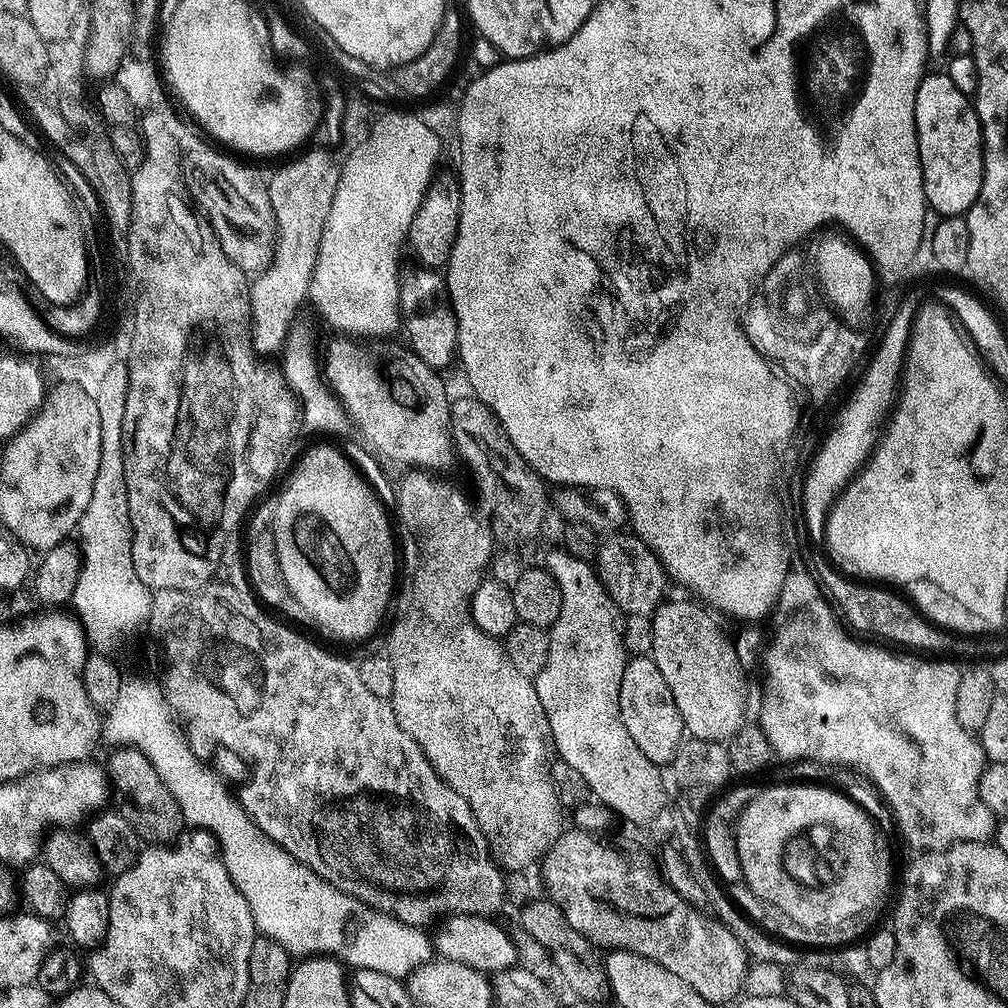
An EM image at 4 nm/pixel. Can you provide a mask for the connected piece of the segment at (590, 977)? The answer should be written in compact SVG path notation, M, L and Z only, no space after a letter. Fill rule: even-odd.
M541 898L541 900L529 899L518 920L519 927L523 928L534 942L538 942L544 947L545 953L556 963L556 968L560 971L560 976L564 979L564 984L580 1000L585 1000L588 1004L600 1004L605 999L611 997L612 987L608 984L608 975L604 969L604 962L601 953L590 943L590 941L578 934L570 922L566 922L566 916L551 900Z

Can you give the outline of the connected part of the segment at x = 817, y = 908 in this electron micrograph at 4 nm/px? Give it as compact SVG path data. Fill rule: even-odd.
M780 784L777 788L760 790L757 798L753 800L741 814L736 824L738 856L741 858L741 874L743 883L750 886L753 897L773 904L782 914L786 914L794 922L807 928L829 928L839 924L852 922L855 916L868 912L884 896L888 888L888 879L892 876L892 856L888 853L888 844L884 836L876 832L876 824L851 800L832 788L815 788L812 784Z

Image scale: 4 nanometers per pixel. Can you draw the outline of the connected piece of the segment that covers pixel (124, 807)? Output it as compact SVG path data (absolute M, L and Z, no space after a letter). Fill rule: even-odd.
M116 750L106 763L106 774L111 787L124 801L118 805L120 815L126 818L128 825L140 835L141 841L148 846L172 846L177 843L180 831L186 828L184 815L174 802L174 796L149 766L148 761L139 752Z

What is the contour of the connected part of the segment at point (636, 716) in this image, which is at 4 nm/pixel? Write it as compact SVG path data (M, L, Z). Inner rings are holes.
M635 655L629 659L622 674L618 706L622 726L626 726L626 734L634 738L634 746L638 746L650 762L658 766L671 765L686 733L682 714L678 714L678 706L674 706L674 694L670 694L670 686L666 686L666 678L662 678L662 670L658 670L651 655Z

